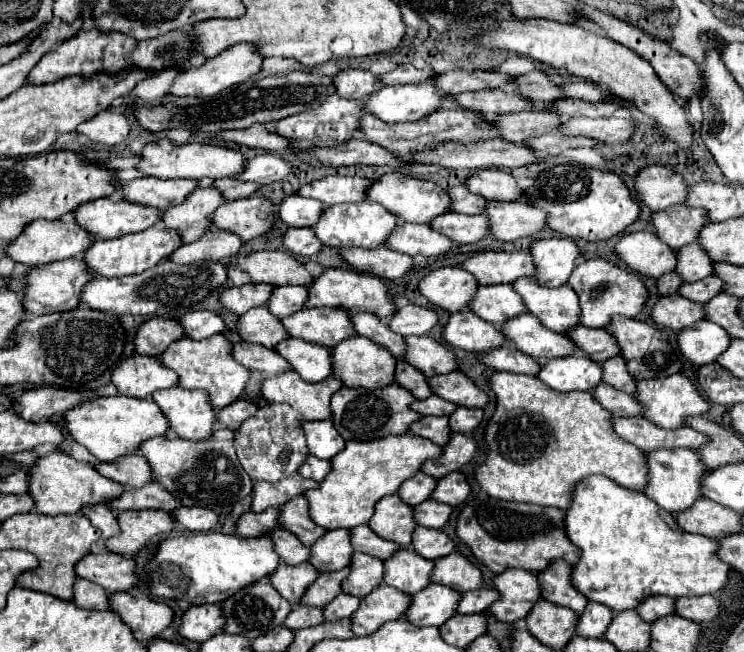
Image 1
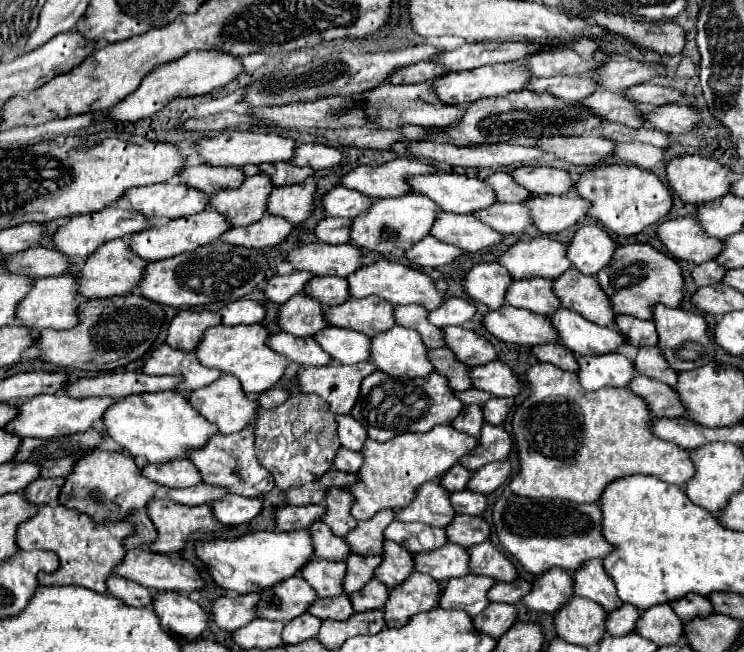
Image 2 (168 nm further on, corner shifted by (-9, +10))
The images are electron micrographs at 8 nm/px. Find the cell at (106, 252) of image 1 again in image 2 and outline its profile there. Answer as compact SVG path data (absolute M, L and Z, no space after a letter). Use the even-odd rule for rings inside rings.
M204 211L204 213L196 213L190 217L178 217L178 219L170 219L164 225L152 225L148 229L142 229L140 233L130 235L130 249L144 261L160 261L160 259L168 259L174 257L178 253L186 253L192 251L196 247L208 245L212 241L216 241L224 231L228 231L230 225L224 221L224 215L216 213L216 211Z

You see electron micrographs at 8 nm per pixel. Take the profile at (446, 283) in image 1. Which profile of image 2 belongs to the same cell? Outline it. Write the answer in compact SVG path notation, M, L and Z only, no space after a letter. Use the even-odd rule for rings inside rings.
M478 263L464 273L460 285L474 301L484 303L488 309L504 305L504 293L510 285L508 271L498 263Z

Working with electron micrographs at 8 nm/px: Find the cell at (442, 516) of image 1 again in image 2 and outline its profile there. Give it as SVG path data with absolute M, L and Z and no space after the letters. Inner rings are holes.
M458 491L450 493L450 503L456 513L460 515L482 515L486 509L486 495L480 493L470 493L470 491Z

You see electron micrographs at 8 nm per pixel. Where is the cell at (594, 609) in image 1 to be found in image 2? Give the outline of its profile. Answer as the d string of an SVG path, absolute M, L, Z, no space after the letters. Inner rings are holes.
M622 605L606 615L606 631L610 635L628 635L634 629L638 611L632 605Z

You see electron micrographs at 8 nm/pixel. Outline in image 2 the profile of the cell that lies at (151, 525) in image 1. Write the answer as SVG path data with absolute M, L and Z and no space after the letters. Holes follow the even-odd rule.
M152 499L148 501L146 505L146 511L148 511L148 517L152 519L154 527L156 527L156 541L144 545L146 549L152 549L156 553L178 553L186 541L192 541L194 537L198 535L204 535L204 533L214 533L214 531L222 531L224 527L212 517L212 509L208 505L198 505L198 507L188 507L188 505L180 505L180 503L174 503L174 501L168 501L168 499Z

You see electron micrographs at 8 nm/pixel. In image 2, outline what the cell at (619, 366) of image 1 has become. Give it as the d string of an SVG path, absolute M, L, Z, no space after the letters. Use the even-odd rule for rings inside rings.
M642 347L634 359L634 369L640 375L662 381L666 385L676 383L676 371L664 365L664 357L660 357L660 351L656 347Z

